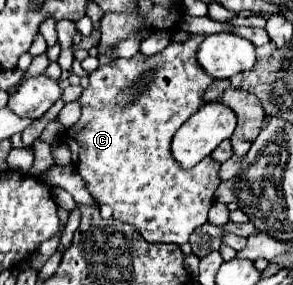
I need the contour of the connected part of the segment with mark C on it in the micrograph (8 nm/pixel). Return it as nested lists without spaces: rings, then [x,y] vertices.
[[[190,33],[190,39],[188,39],[188,41],[182,41],[182,43],[174,43],[174,41],[172,41],[164,51],[160,51],[160,53],[156,53],[156,55],[144,57],[144,55],[138,51],[138,53],[136,53],[134,57],[130,57],[130,59],[116,59],[116,61],[112,61],[112,63],[108,63],[108,65],[100,65],[96,71],[92,71],[92,73],[88,75],[90,85],[82,91],[82,95],[80,95],[80,99],[78,99],[80,109],[82,109],[80,119],[78,119],[70,129],[66,129],[64,135],[62,135],[62,143],[68,145],[68,149],[70,149],[70,153],[72,153],[72,165],[74,165],[76,171],[80,173],[80,177],[82,177],[82,181],[84,181],[88,193],[90,193],[100,205],[102,205],[102,203],[110,205],[110,207],[114,209],[114,215],[112,215],[112,217],[114,217],[114,219],[120,219],[120,221],[124,221],[124,223],[134,225],[146,241],[154,241],[154,243],[174,243],[177,245],[186,243],[188,237],[192,235],[192,231],[194,231],[196,227],[200,227],[200,225],[206,223],[206,219],[208,219],[208,209],[212,207],[212,203],[214,203],[214,193],[216,193],[216,189],[218,189],[218,185],[220,185],[220,175],[218,175],[220,163],[218,163],[218,161],[212,161],[212,157],[208,155],[208,157],[204,157],[204,161],[198,163],[196,167],[192,167],[192,169],[180,169],[180,163],[172,157],[172,147],[170,147],[172,137],[174,137],[174,133],[180,129],[180,125],[182,125],[192,113],[196,113],[196,109],[200,109],[200,105],[204,105],[204,93],[206,93],[208,85],[212,83],[212,79],[208,77],[208,73],[204,73],[204,69],[200,69],[200,63],[196,61],[196,49],[200,47],[200,41],[202,41],[202,39],[204,39],[204,35],[194,35],[194,33]]]

